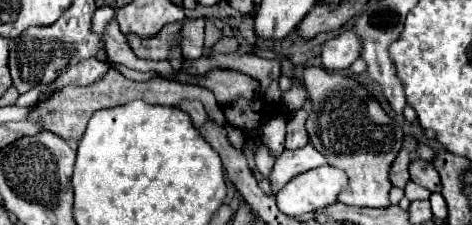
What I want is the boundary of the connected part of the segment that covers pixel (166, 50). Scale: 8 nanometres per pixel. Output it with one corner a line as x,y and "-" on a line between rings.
181,23
163,27
163,31
159,35
153,35
153,39
139,39
135,35
135,37
127,37
127,41
133,47
133,51
137,53
137,57
167,59
175,69
181,69
183,55
179,51
179,47
175,47
175,43
171,41
171,35
177,35
177,29
181,29

